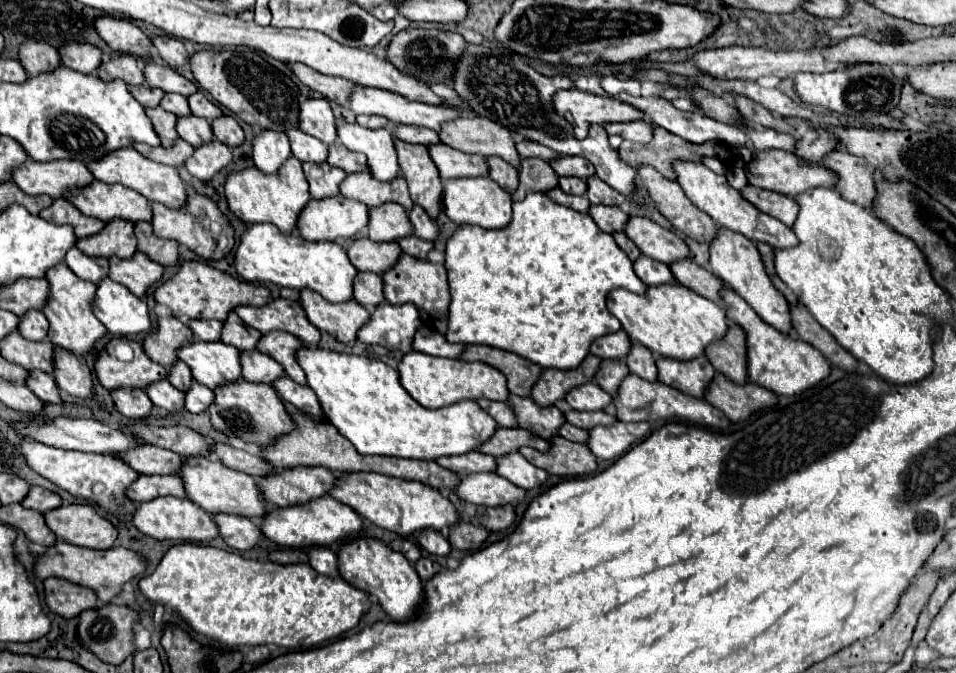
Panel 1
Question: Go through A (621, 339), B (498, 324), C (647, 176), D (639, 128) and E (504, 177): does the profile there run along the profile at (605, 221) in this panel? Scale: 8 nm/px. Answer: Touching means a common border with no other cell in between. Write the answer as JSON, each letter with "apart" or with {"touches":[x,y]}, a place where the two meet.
{"A":"apart","B":{"touches":[597,225]},"C":"apart","D":"apart","E":"apart"}

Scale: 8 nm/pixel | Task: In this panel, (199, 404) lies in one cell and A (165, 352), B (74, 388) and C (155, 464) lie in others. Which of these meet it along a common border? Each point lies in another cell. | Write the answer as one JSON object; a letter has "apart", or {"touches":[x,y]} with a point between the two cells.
{"A":"apart","B":"apart","C":"apart"}

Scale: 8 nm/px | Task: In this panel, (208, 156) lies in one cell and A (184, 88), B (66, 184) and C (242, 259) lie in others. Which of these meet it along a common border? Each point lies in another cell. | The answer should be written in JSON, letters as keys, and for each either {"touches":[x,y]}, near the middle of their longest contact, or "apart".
{"A":"apart","B":"apart","C":"apart"}

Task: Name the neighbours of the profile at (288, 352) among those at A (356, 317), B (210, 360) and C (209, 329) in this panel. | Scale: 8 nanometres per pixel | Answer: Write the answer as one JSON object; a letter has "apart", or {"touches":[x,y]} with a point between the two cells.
{"A":"apart","B":"apart","C":"apart"}

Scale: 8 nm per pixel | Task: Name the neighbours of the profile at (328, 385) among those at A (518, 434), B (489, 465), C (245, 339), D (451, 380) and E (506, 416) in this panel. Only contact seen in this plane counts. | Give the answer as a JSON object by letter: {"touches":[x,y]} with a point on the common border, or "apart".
{"A":{"touches":[488,439]},"B":{"touches":[457,454]},"C":"apart","D":{"touches":[424,405]},"E":{"touches":[487,413]}}

